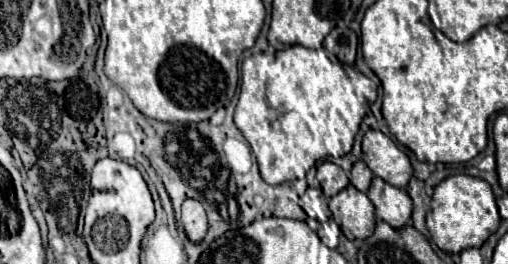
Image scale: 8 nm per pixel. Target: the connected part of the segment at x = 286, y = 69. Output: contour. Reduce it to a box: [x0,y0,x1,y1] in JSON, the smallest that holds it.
[235,44,377,184]

